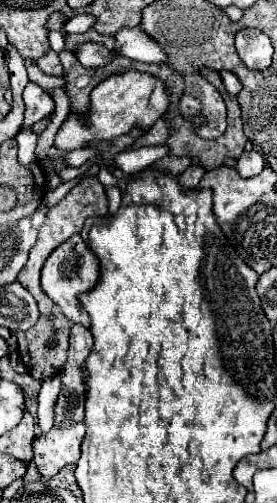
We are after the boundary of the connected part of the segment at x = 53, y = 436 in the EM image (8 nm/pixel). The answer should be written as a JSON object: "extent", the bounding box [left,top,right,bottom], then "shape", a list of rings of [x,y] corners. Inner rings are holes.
{"extent":[32,423,84,479],"shape":[[[74,423],[52,427],[48,433],[42,433],[32,441],[32,461],[44,479],[54,479],[66,465],[76,465],[84,433],[84,423]]]}

